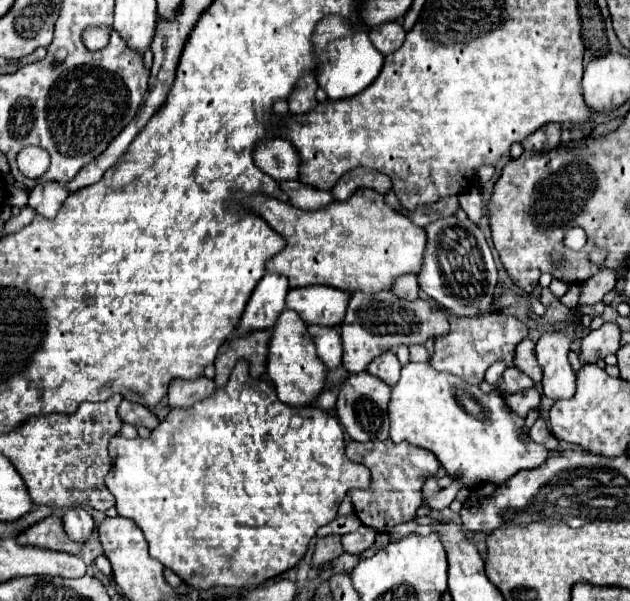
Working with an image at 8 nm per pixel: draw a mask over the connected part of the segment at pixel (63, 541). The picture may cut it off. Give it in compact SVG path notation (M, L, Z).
M48 516L42 522L38 522L36 526L24 530L16 542L20 542L20 546L36 546L36 548L44 548L44 550L54 550L54 552L68 552L68 554L80 554L82 546L72 542L64 528L62 528L62 520L56 516Z

